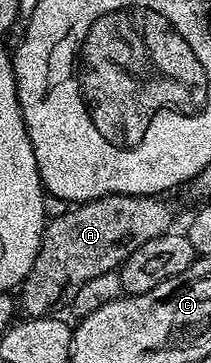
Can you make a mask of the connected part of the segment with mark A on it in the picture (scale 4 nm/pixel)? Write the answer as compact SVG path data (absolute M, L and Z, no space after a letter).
M115 193L109 197L99 197L93 201L85 201L77 204L75 207L69 207L64 215L58 215L57 218L49 220L44 226L44 234L40 240L40 250L38 255L34 259L32 264L32 272L24 278L22 284L19 286L18 294L20 293L20 301L18 297L18 305L25 309L25 314L28 317L47 317L57 312L56 308L59 305L67 306L74 299L74 295L78 295L78 291L82 291L82 287L85 283L90 283L90 279L94 279L98 275L103 273L110 273L119 270L120 266L124 264L124 260L130 255L134 255L134 251L138 251L138 247L142 247L142 243L146 243L150 239L155 237L161 237L164 233L169 232L173 228L172 225L172 209L164 202L163 196L157 195L154 197L135 197L134 195L122 195L121 193Z

